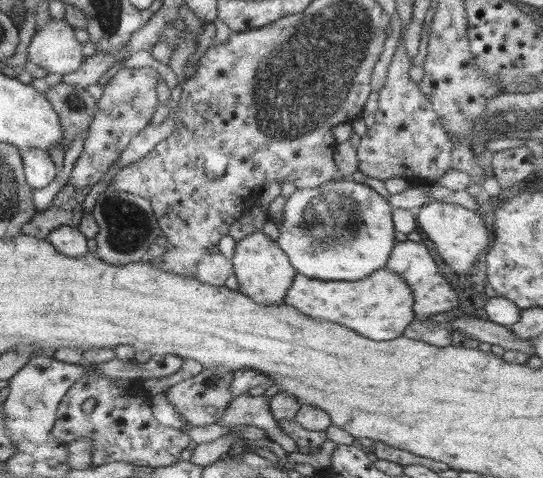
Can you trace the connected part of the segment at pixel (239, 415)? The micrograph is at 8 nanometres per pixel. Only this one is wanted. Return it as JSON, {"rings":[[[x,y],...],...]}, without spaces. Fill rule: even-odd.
{"rings":[[[244,394],[232,399],[224,410],[219,424],[224,427],[253,425],[267,433],[267,439],[279,443],[286,452],[298,452],[295,441],[286,435],[274,419],[268,407],[269,398],[264,396],[250,397]]]}

